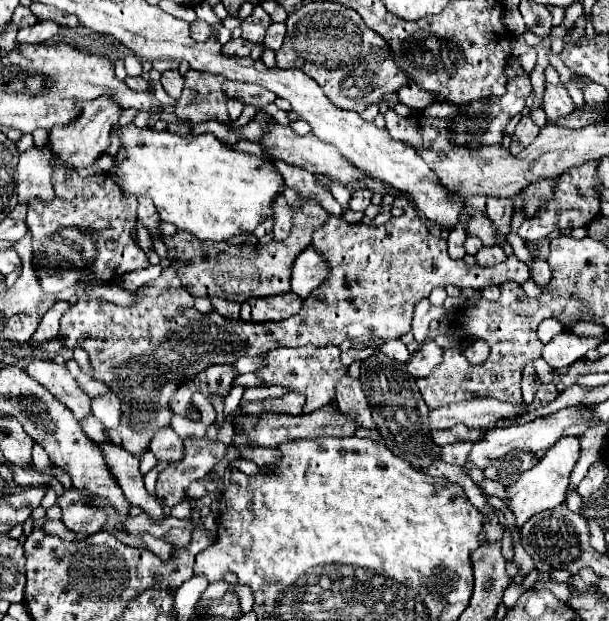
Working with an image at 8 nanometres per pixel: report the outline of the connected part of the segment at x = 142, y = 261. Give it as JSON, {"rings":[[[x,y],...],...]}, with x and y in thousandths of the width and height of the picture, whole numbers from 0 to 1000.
{"rings":[[[90,274],[87,306],[90,306],[90,319],[84,325],[54,322],[44,341],[44,364],[54,377],[54,425],[61,432],[61,448],[67,454],[67,464],[77,473],[120,457],[136,461],[153,451],[182,454],[209,438],[245,432],[241,412],[215,386],[215,367],[222,367],[225,361],[225,316],[202,312],[195,296],[179,280],[133,287],[123,274]]]}

